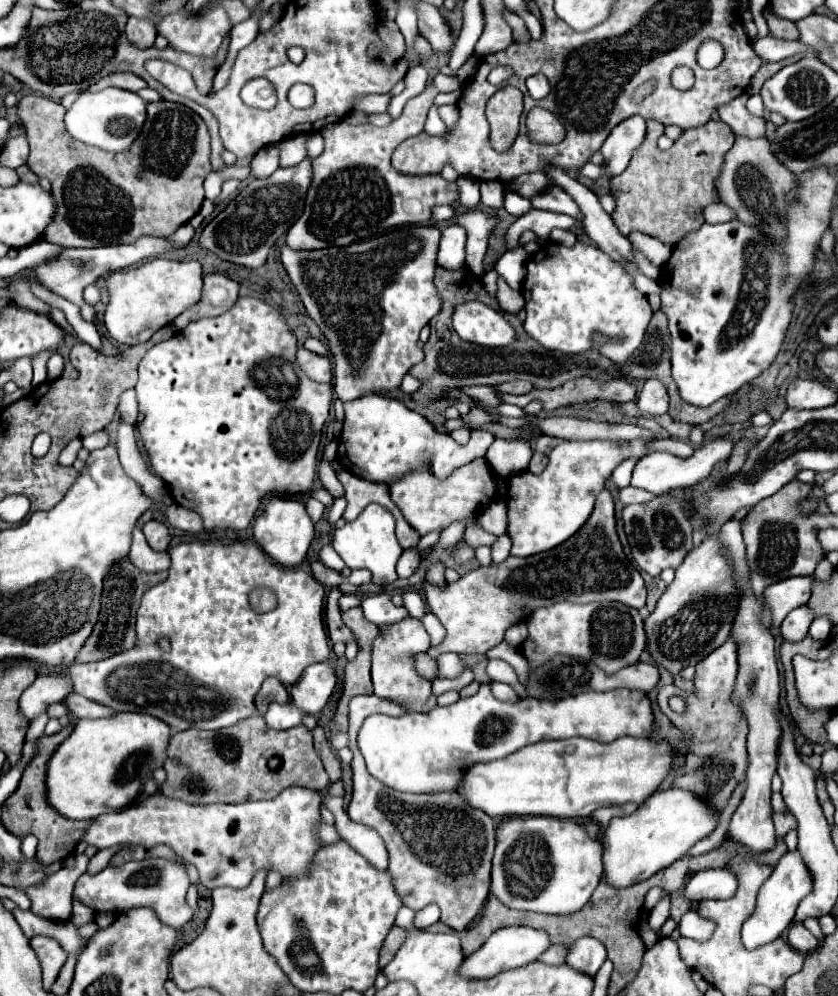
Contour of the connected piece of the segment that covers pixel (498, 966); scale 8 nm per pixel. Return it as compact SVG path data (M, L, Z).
M519 926L519 928L499 928L497 932L491 934L491 938L471 956L467 956L463 960L463 964L459 966L459 976L465 976L469 980L475 978L491 978L499 972L511 970L511 968L519 968L525 966L529 962L533 962L541 952L545 952L549 948L549 936L543 930L533 930L529 926Z

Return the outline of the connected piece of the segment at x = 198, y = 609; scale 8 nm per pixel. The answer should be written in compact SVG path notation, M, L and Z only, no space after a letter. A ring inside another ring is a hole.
M196 539L192 542L181 542L177 546L173 546L169 550L169 556L171 556L171 568L169 568L169 576L165 582L149 588L143 598L141 598L141 606L137 610L137 646L127 650L127 652L121 652L121 654L115 654L107 660L99 660L99 662L89 662L89 664L71 664L71 668L65 668L65 674L69 674L73 678L73 686L75 686L75 692L89 698L89 700L95 700L99 704L105 704L105 706L111 706L115 708L117 712L141 712L141 714L149 714L149 716L155 716L159 720L163 720L171 732L181 732L181 730L189 730L189 728L199 728L199 730L219 730L219 728L227 728L227 726L235 726L235 722L243 720L243 718L249 718L255 714L255 704L253 704L253 698L255 694L259 692L261 684L265 678L269 676L275 676L279 678L283 684L295 684L301 676L301 672L309 666L309 664L315 664L315 662L325 662L331 654L329 650L329 638L325 634L325 628L323 628L323 598L325 598L325 590L323 586L311 576L307 574L305 570L299 570L299 568L283 568L275 562L271 562L271 558L252 541L235 541L230 544L222 544L214 541L202 541ZM257 586L265 586L265 588L271 588L275 594L277 594L277 608L267 612L267 614L257 614L251 610L249 606L249 592ZM159 638L169 638L171 642L171 648L169 652L167 650L161 650L157 646L157 640Z

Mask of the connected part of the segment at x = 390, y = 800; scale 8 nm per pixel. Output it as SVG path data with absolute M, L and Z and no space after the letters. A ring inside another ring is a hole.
M375 694L357 696L349 704L349 748L353 750L353 798L347 808L347 814L351 820L361 822L365 826L371 826L379 832L379 836L385 840L389 850L389 872L393 876L395 890L401 894L405 906L413 910L421 910L427 904L437 904L441 908L441 922L451 924L453 930L467 930L471 922L481 912L487 896L489 896L489 876L491 876L491 858L495 850L495 824L493 820L475 808L465 808L465 802L455 792L439 792L439 794L403 794L399 790L391 790L389 786L383 786L377 778L371 778L371 774L365 768L365 760L357 748L357 732L363 724L363 720L377 712L397 712L397 716L405 714L403 706L397 702L387 702L385 698L379 698Z

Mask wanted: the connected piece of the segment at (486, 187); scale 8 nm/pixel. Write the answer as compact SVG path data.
M499 180L480 183L481 203L488 207L501 208L503 206L503 184Z

